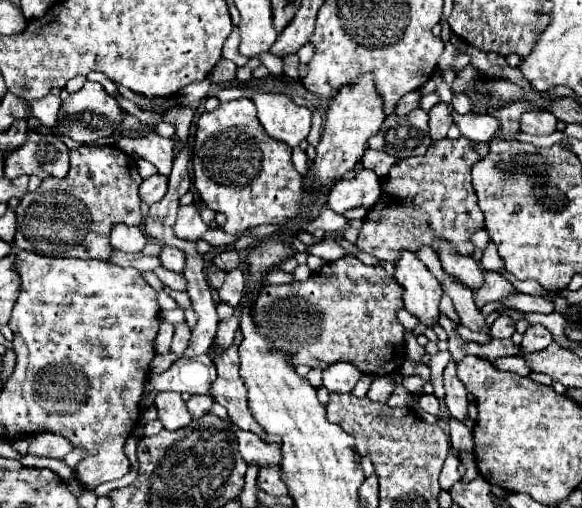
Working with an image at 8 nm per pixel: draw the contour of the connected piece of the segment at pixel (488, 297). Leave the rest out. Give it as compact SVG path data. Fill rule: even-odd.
M485 272L485 286L479 288L475 292L475 304L477 308L483 308L487 302L493 302L493 300L499 300L499 298L505 298L509 294L515 294L517 290L513 288L513 284L499 272Z

